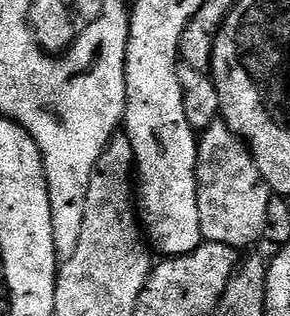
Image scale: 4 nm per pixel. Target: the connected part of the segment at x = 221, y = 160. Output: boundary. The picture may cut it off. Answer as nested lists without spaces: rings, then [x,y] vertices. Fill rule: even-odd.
[[[213,123],[201,130],[196,179],[200,231],[206,241],[224,243],[235,251],[242,251],[245,245],[261,238],[272,190],[255,167],[254,158],[244,148],[243,142],[231,133],[226,124]]]

